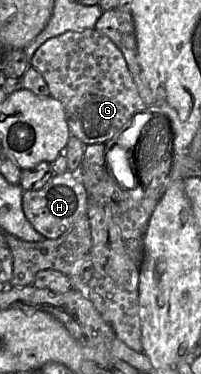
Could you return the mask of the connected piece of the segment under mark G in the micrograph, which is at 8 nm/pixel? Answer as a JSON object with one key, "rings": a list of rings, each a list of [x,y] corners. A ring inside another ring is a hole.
{"rings":[[[95,29],[67,31],[48,39],[35,51],[30,66],[44,77],[50,96],[64,106],[71,135],[85,145],[111,140],[137,112],[147,106],[139,94],[122,52],[108,37]]]}

